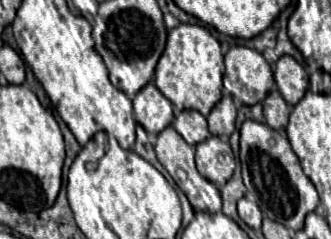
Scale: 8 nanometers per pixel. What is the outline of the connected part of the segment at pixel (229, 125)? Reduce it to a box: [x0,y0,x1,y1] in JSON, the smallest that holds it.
[208,95,236,137]

